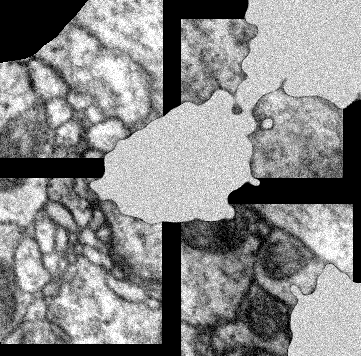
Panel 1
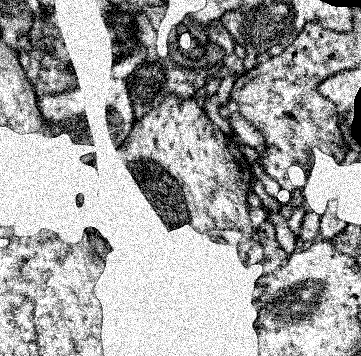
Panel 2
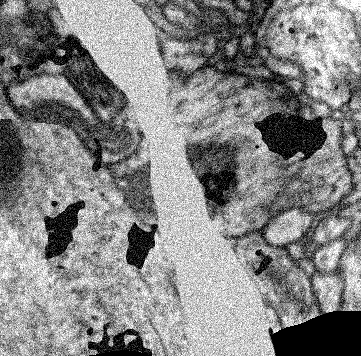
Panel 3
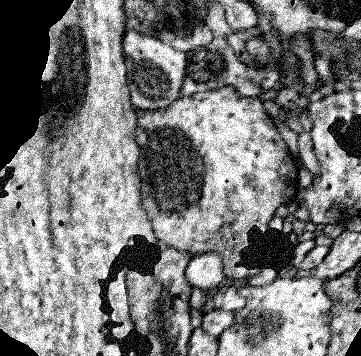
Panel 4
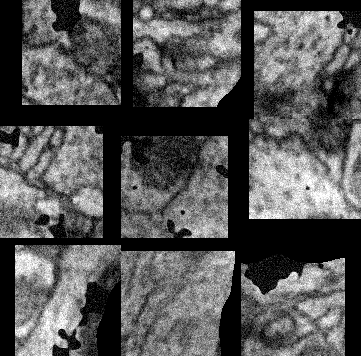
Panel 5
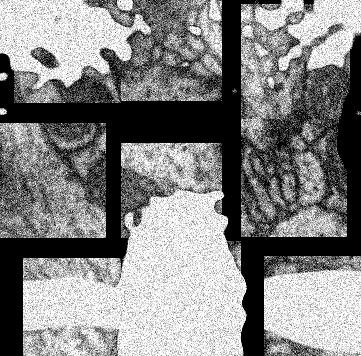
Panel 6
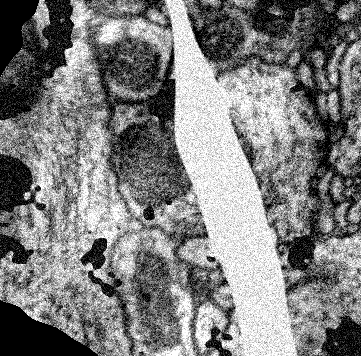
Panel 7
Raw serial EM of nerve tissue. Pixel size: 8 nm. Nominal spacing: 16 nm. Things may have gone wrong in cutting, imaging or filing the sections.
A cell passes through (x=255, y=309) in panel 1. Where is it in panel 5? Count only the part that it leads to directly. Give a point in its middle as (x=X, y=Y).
(x=323, y=121)

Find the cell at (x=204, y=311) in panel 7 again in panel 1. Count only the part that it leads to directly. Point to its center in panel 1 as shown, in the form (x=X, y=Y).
(x=48, y=83)

